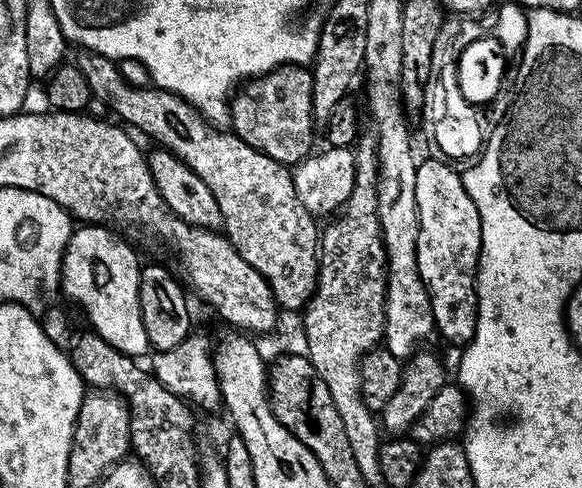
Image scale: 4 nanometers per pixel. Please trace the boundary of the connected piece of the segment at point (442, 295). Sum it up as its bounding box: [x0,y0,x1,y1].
[414,159,482,347]

